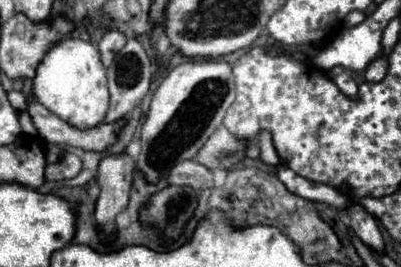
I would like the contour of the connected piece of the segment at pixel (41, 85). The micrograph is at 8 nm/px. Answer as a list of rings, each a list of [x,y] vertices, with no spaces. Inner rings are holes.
[[[62,39],[44,55],[42,63],[38,65],[34,77],[34,95],[46,109],[78,129],[100,125],[110,103],[106,67],[100,59],[100,51],[82,39]]]

